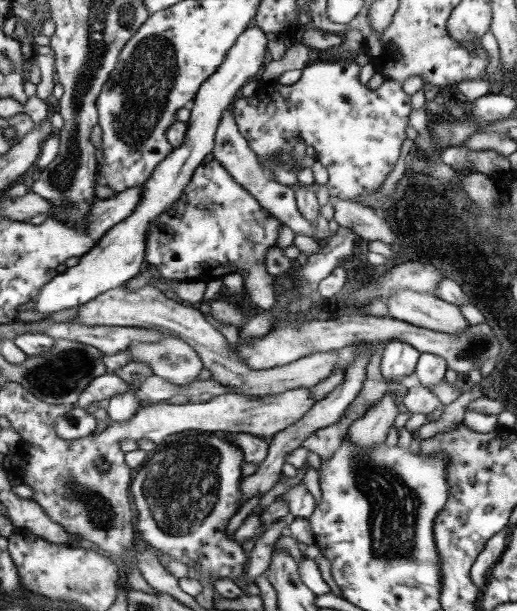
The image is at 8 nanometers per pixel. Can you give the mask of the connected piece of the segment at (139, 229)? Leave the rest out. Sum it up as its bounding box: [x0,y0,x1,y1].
[32,26,268,316]

